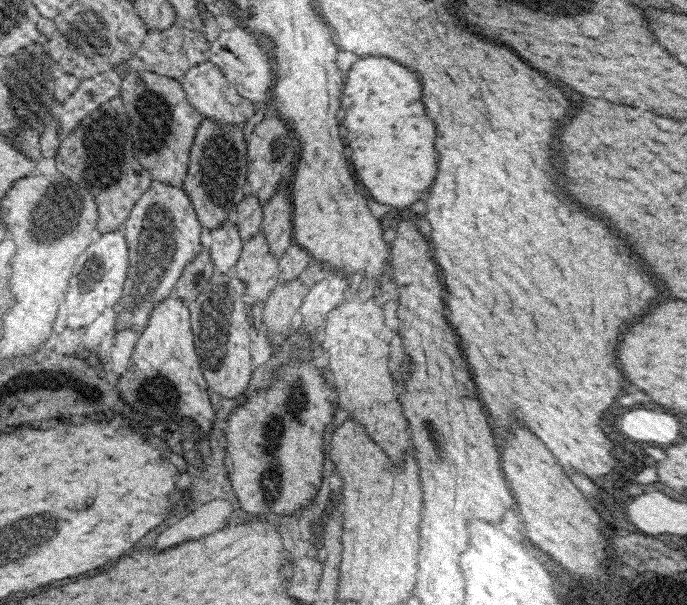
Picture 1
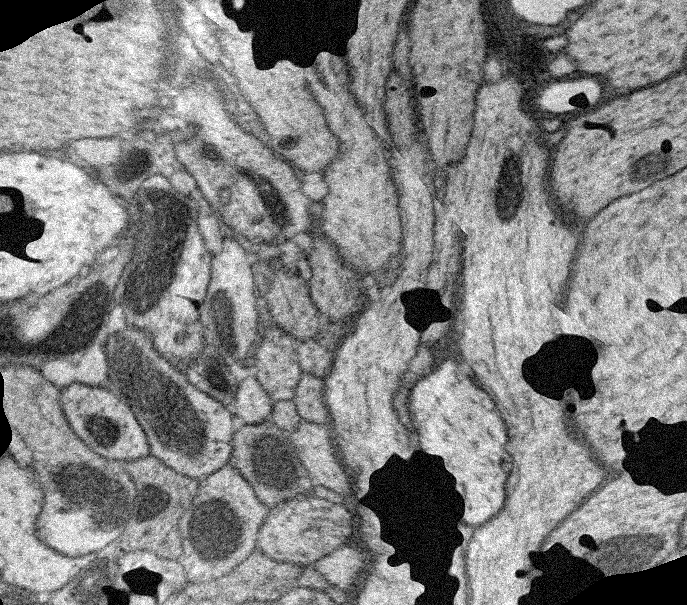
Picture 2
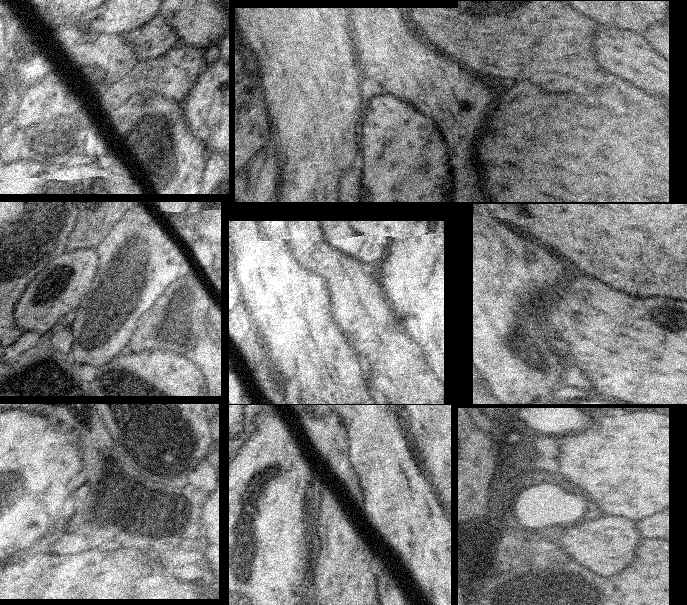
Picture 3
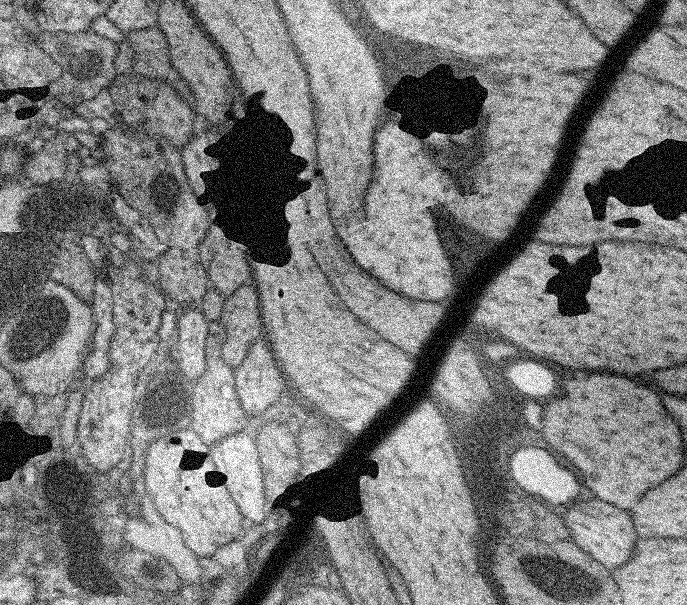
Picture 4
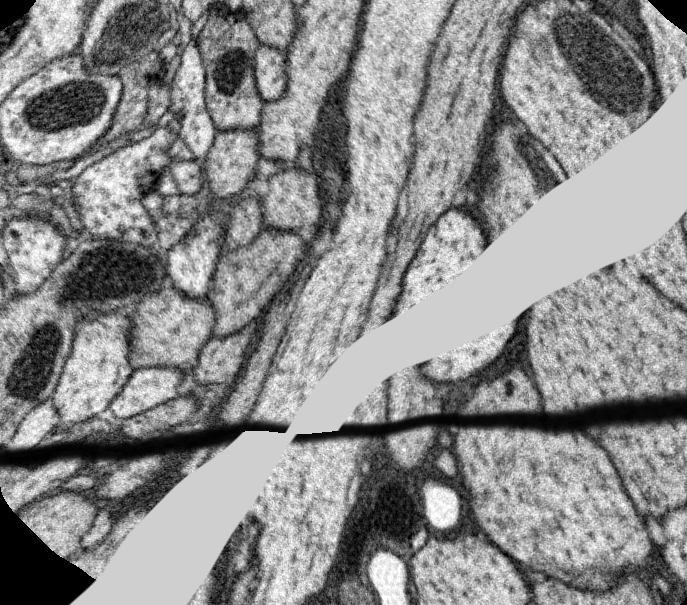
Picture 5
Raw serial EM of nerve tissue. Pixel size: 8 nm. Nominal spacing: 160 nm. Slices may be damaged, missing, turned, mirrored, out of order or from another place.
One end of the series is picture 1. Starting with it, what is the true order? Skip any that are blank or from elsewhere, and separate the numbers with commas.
1, 2, 3, 4, 5

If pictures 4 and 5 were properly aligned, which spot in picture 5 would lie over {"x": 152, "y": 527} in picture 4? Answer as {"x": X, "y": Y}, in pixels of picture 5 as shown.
{"x": 54, "y": 342}

